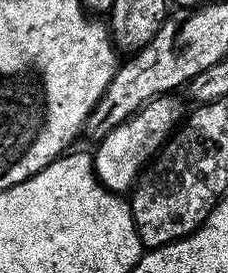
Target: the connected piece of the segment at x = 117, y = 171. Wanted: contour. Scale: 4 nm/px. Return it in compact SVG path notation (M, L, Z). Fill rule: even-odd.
M174 94L156 97L152 102L145 104L137 114L128 117L120 126L113 128L103 140L97 141L98 153L96 151L93 153L92 163L98 179L105 187L117 194L133 189L139 172L150 163L152 158L157 157L158 149L174 135L184 119L182 104L177 100L178 98Z

